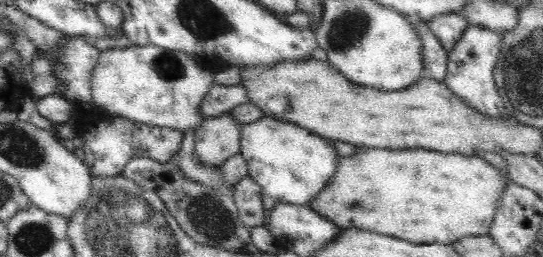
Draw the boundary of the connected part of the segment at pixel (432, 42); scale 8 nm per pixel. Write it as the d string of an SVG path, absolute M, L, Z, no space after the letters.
M407 16L409 22L415 27L421 41L421 54L423 61L422 77L429 77L444 81L447 70L447 51L440 40L430 30L427 22L418 16Z

